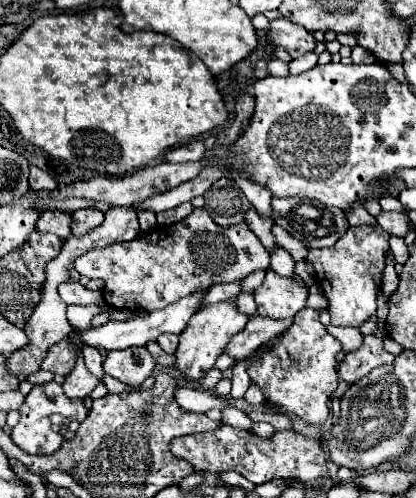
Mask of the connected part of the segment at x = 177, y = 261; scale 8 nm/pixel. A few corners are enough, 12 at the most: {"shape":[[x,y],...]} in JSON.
{"shape":[[204,208],[76,258],[112,308],[164,308],[270,268]]}

